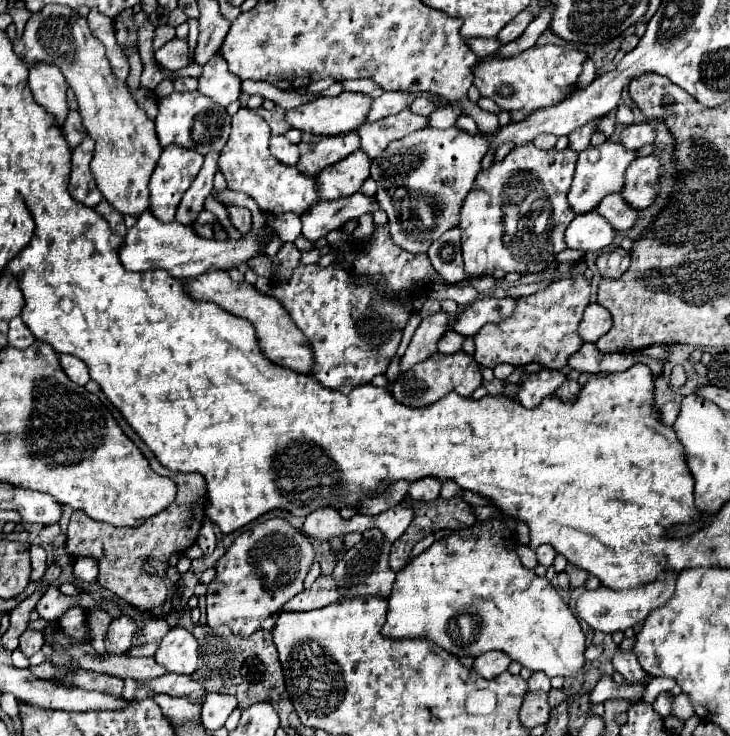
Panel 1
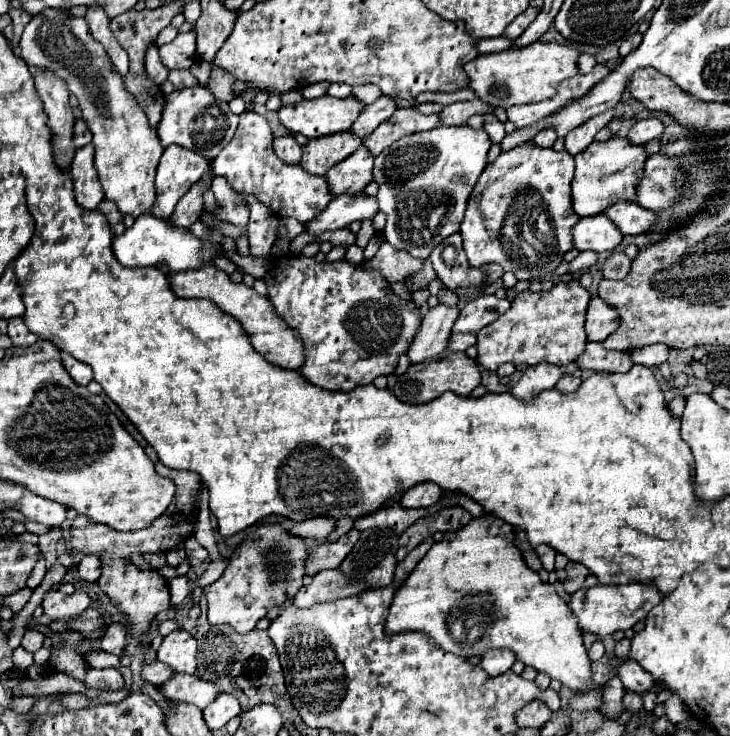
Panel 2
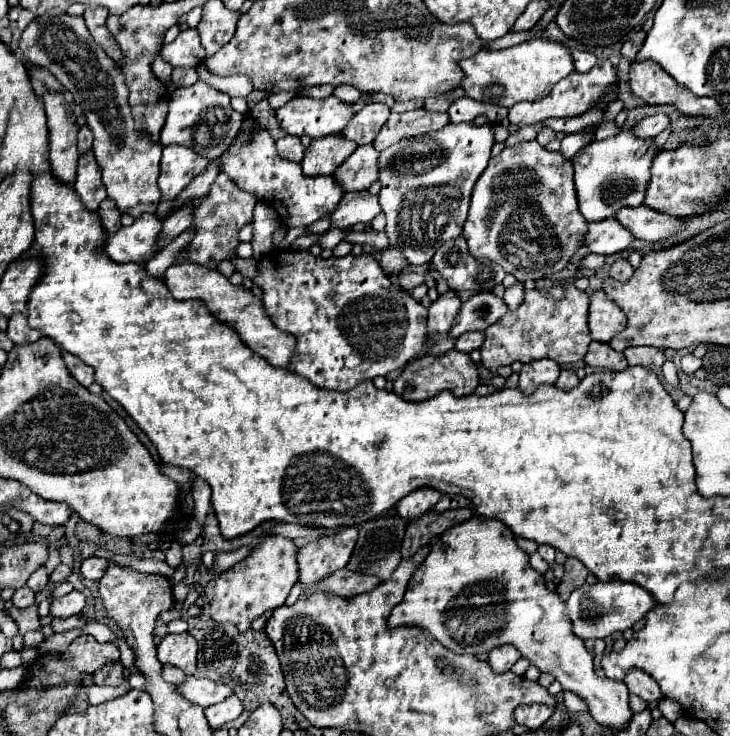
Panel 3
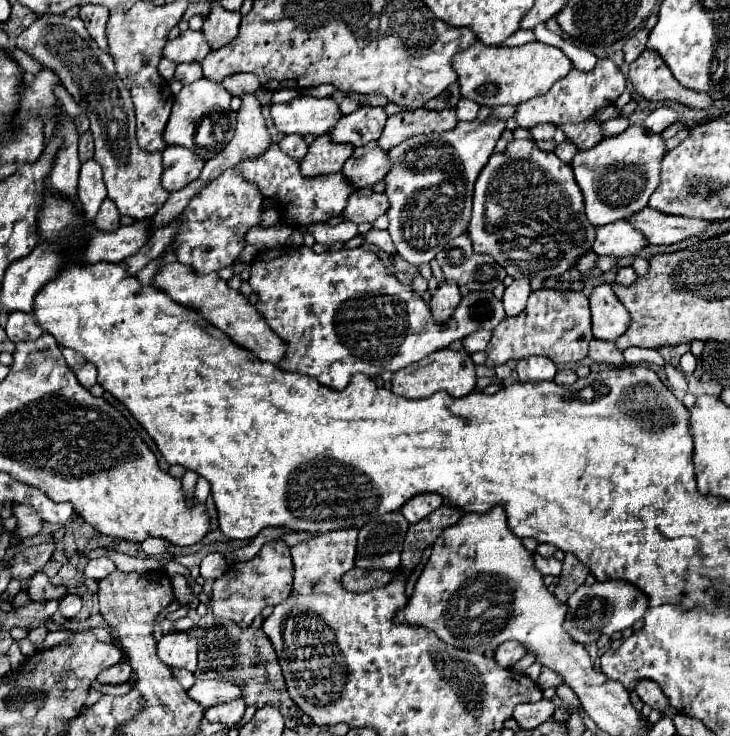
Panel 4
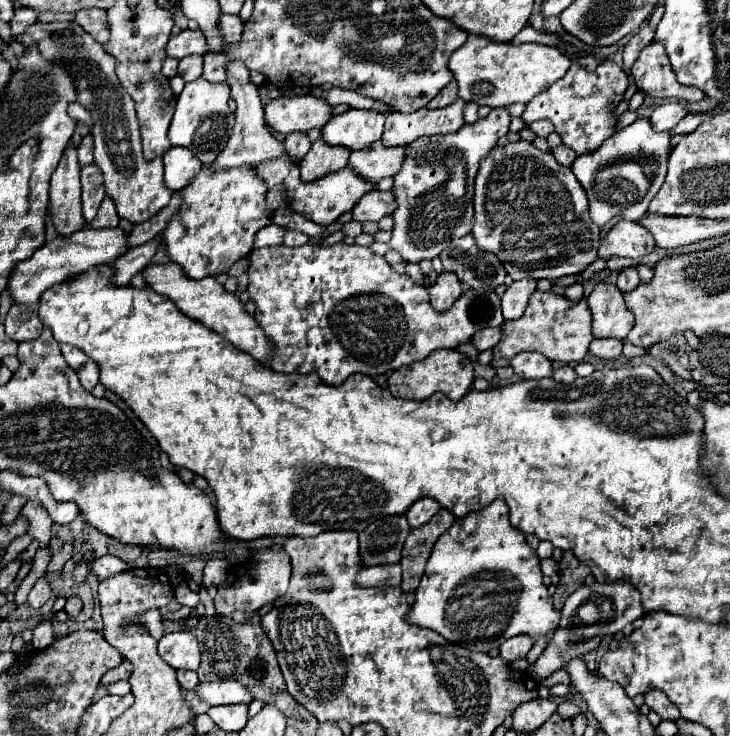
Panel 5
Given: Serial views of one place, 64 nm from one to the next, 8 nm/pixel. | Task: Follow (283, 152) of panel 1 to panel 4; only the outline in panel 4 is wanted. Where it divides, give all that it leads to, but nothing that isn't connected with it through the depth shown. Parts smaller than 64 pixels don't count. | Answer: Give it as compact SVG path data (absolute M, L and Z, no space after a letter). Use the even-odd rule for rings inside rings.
M298 134L284 136L284 138L278 142L278 146L280 146L280 150L282 150L284 154L288 154L290 158L294 158L296 162L300 162L300 160L304 158L306 150L308 150L308 146L306 146L304 138L302 138L302 136L298 136Z

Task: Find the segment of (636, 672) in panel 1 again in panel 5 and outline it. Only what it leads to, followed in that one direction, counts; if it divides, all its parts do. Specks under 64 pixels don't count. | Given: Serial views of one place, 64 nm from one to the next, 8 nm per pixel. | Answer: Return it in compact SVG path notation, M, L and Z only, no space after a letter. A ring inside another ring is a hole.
M650 690L650 694L644 694L644 702L656 712L660 714L664 720L676 720L680 718L678 708L666 698L666 694L662 694L660 690Z

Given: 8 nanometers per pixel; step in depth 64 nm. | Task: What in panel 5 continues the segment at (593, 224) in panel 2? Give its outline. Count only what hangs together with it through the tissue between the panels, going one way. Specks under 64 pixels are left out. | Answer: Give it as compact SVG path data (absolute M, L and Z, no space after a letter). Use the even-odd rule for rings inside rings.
M620 220L606 232L606 236L600 238L598 256L600 258L624 256L640 260L642 256L652 252L654 246L656 246L654 238L646 228L638 226L638 222Z

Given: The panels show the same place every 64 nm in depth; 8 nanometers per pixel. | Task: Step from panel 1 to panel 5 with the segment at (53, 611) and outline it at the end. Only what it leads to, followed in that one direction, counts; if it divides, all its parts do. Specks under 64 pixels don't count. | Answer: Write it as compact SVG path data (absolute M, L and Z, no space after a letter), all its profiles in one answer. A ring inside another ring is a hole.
M70 596L70 598L66 598L64 612L66 612L70 618L78 616L78 614L80 614L80 610L82 610L82 600L80 600L78 596Z

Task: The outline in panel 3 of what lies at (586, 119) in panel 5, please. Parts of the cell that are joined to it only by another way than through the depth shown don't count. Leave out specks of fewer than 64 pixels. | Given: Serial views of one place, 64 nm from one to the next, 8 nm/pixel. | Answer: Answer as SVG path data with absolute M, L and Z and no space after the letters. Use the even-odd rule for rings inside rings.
M602 60L598 62L590 72L586 74L578 74L578 72L572 72L570 76L566 76L562 82L558 82L552 92L542 98L542 100L536 100L536 102L518 102L514 104L510 110L508 110L508 120L510 124L516 124L516 126L528 126L528 124L536 124L536 122L542 122L546 118L568 118L568 116L580 116L584 114L598 98L598 94L602 94L602 90L610 84L618 82L618 76L616 76L616 70L612 68L612 64L608 60Z

